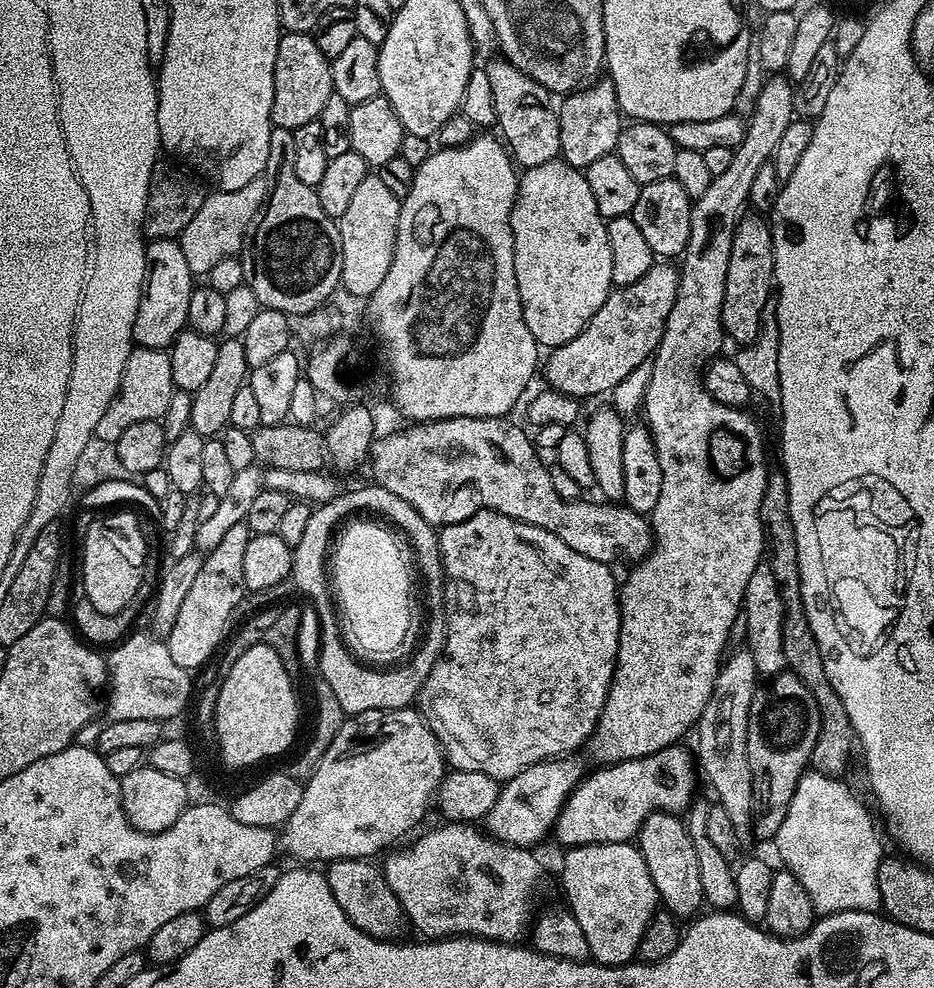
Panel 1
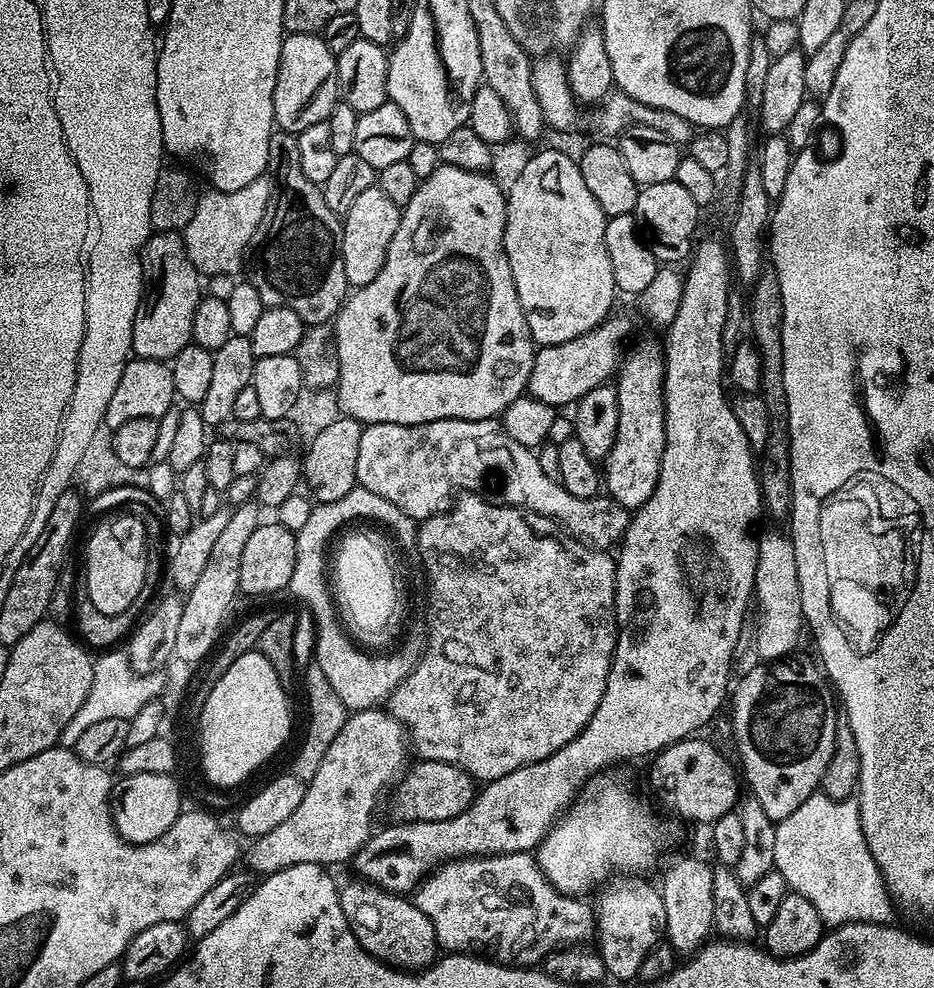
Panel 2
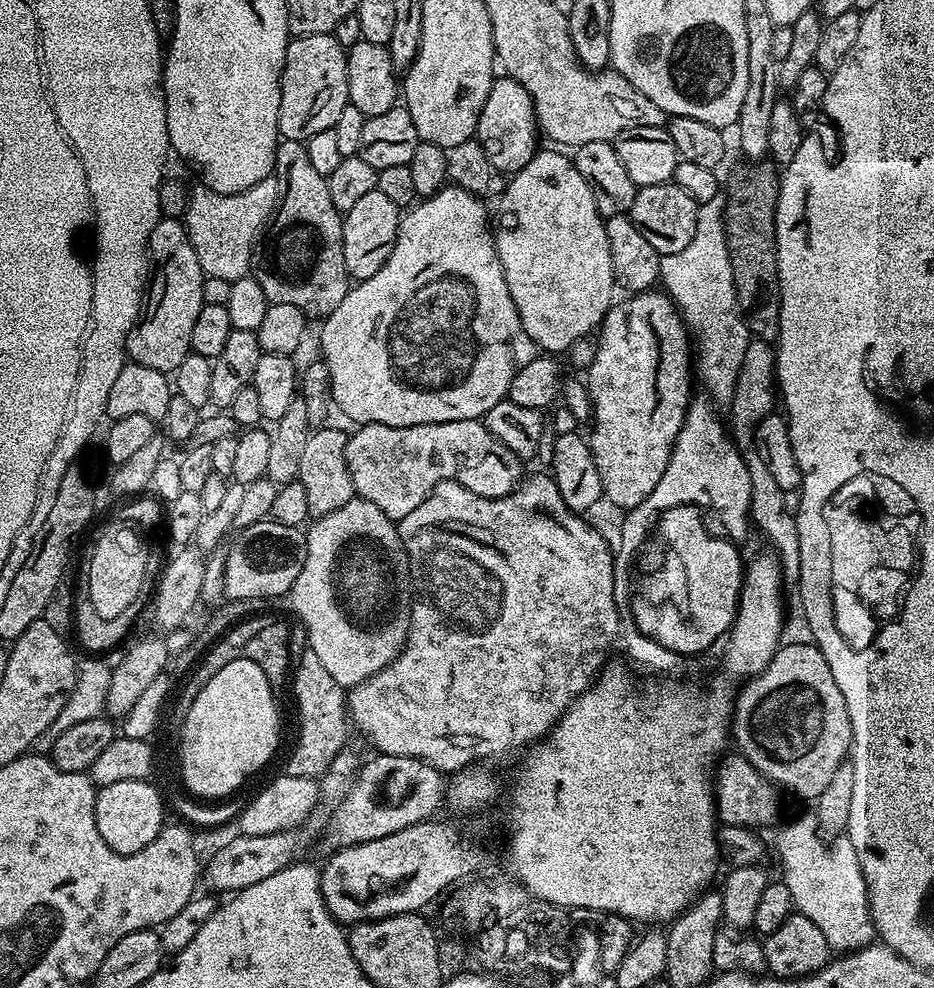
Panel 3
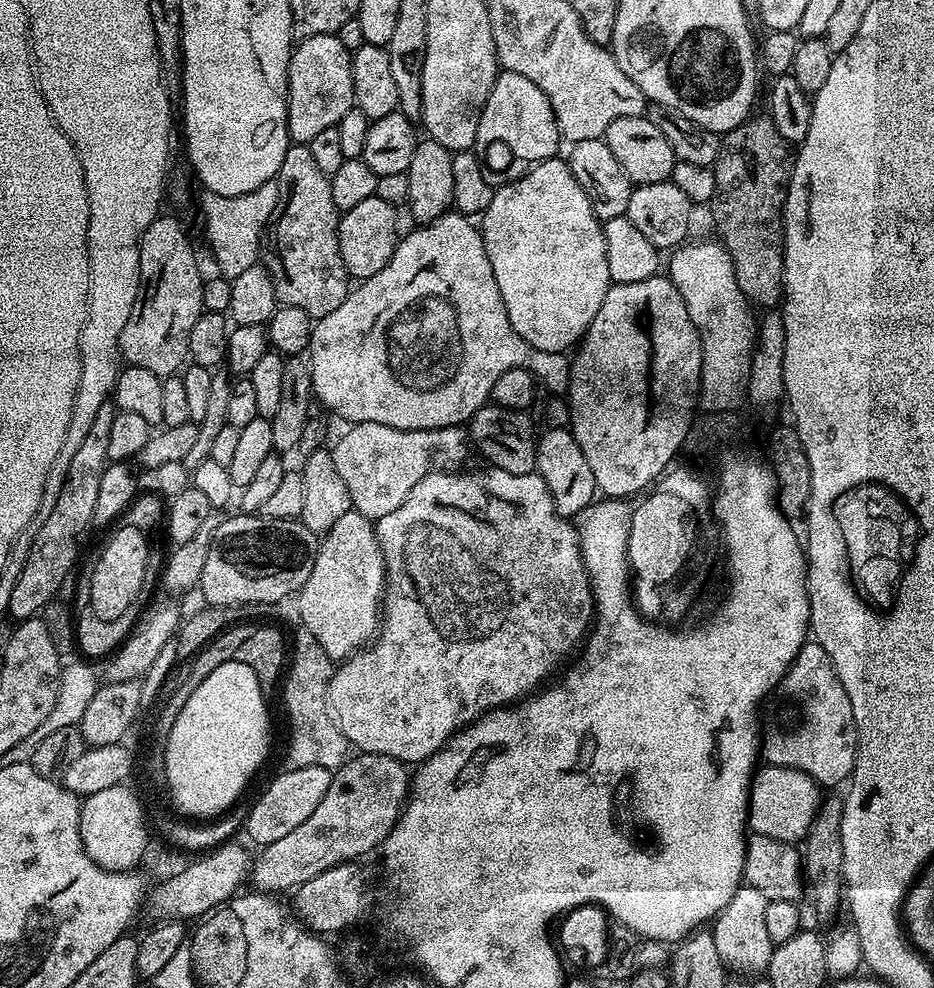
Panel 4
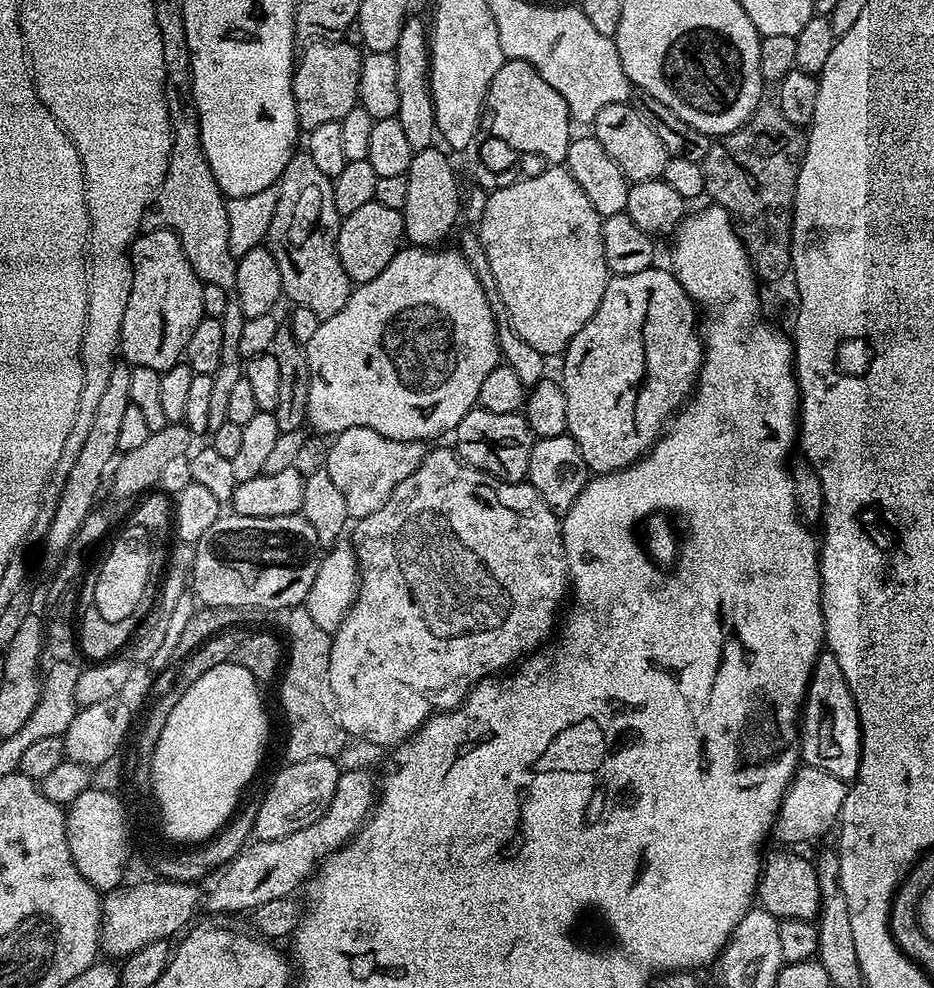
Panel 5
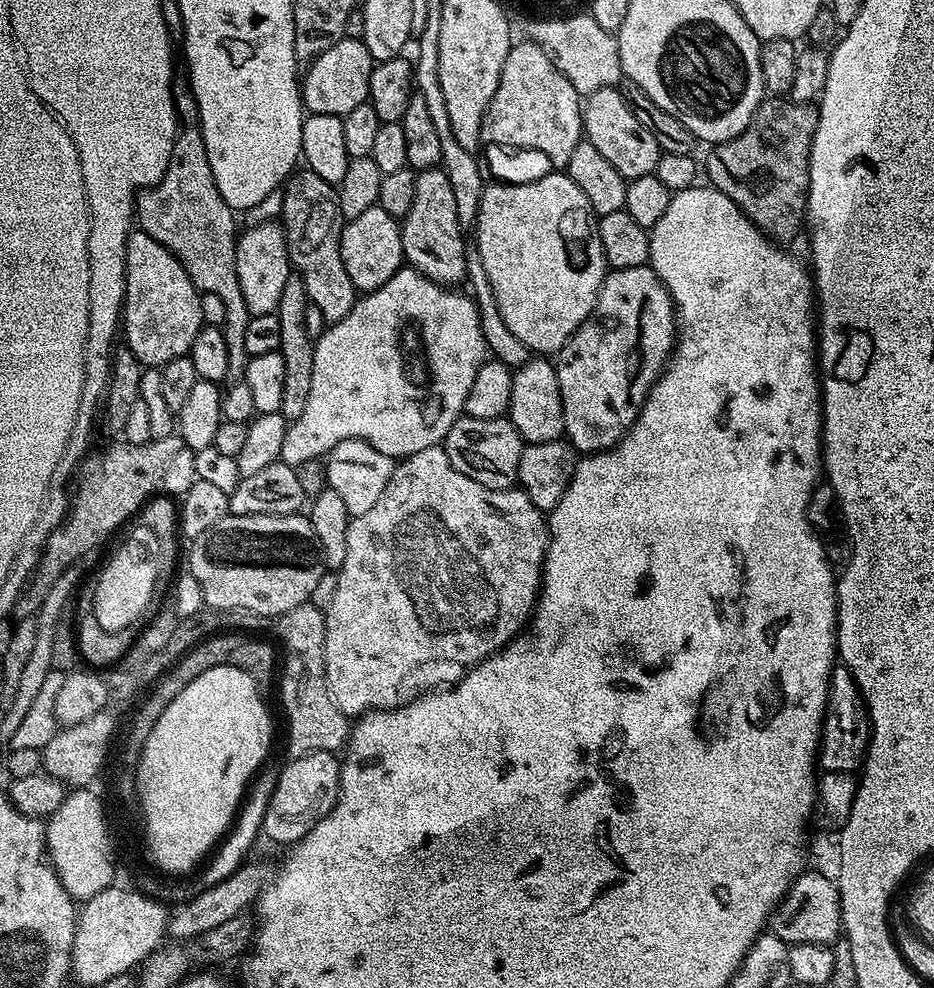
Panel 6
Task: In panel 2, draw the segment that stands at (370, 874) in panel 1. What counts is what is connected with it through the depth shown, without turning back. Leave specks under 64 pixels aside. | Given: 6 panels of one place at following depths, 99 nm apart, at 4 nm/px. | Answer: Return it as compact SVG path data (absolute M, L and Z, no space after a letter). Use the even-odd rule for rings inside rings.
M351 879L339 885L340 909L362 950L391 968L423 970L432 967L438 959L438 945L430 918L426 918L407 895L388 892L367 880Z

